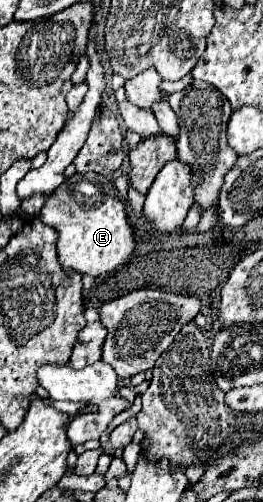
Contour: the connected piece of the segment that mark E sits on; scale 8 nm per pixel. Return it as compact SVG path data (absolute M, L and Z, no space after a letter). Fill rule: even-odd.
M86 173L86 175L74 175L70 179L66 179L52 195L50 199L44 203L40 217L46 225L54 227L60 237L58 237L58 261L62 265L62 269L70 275L70 273L78 273L78 275L92 275L92 277L100 277L106 273L116 271L118 267L122 267L124 263L128 263L128 259L132 257L132 253L136 251L136 239L134 239L134 227L128 221L126 215L126 203L118 197L118 193L114 193L114 185L108 177L96 175L96 173Z

